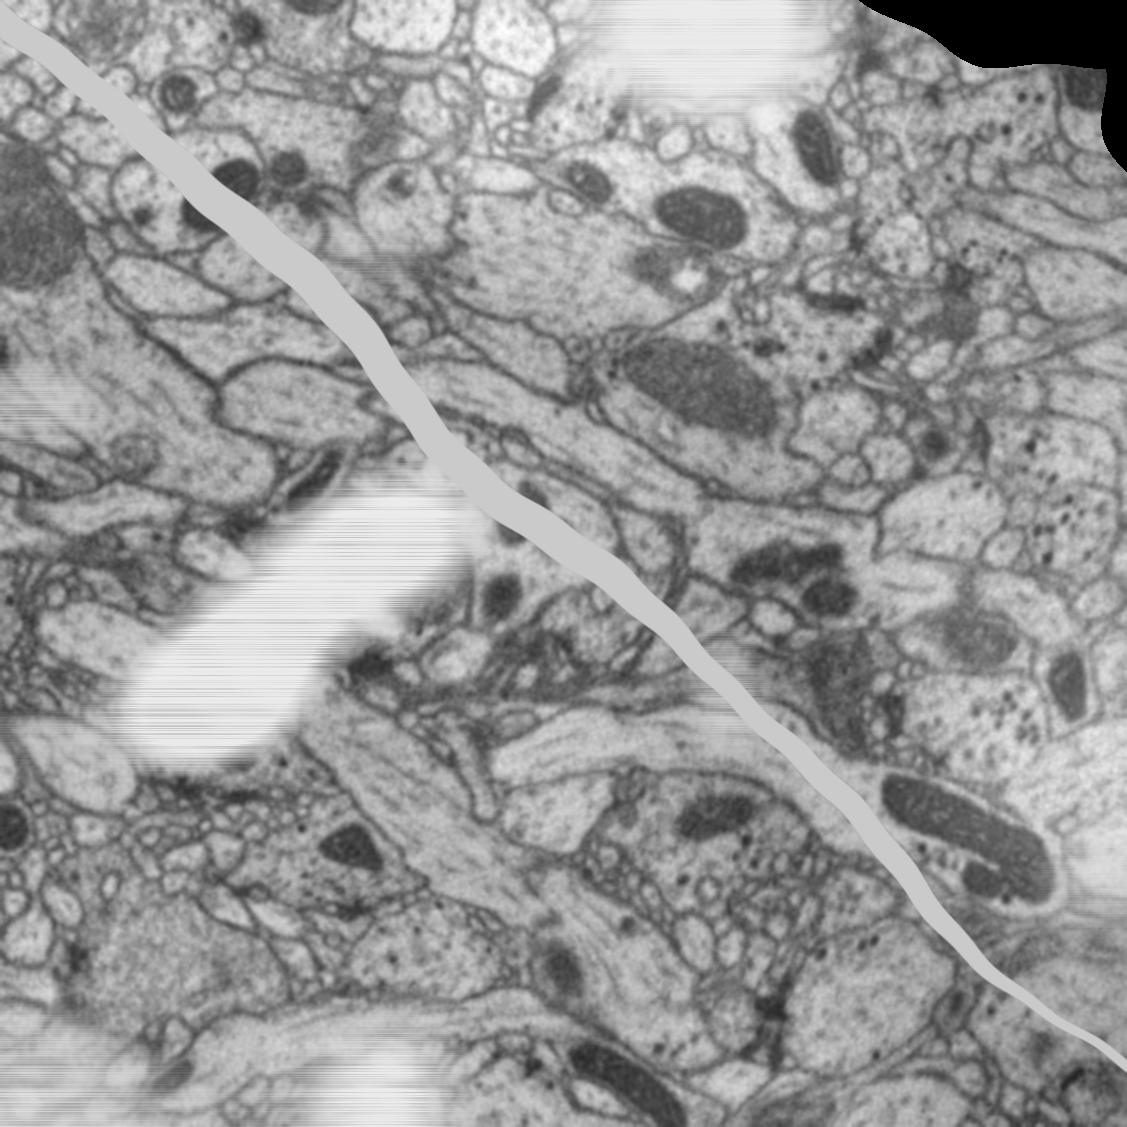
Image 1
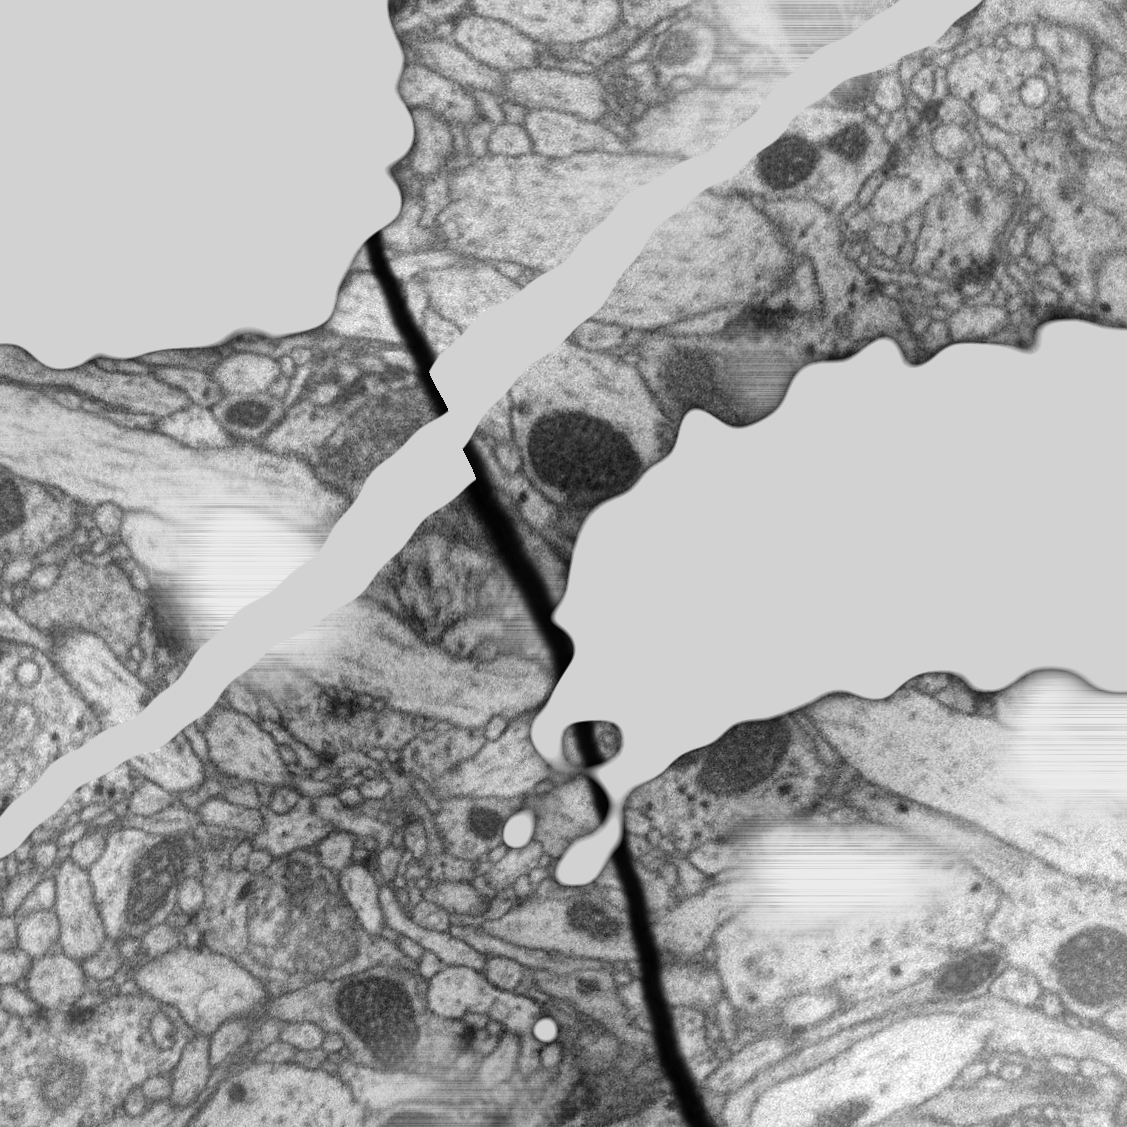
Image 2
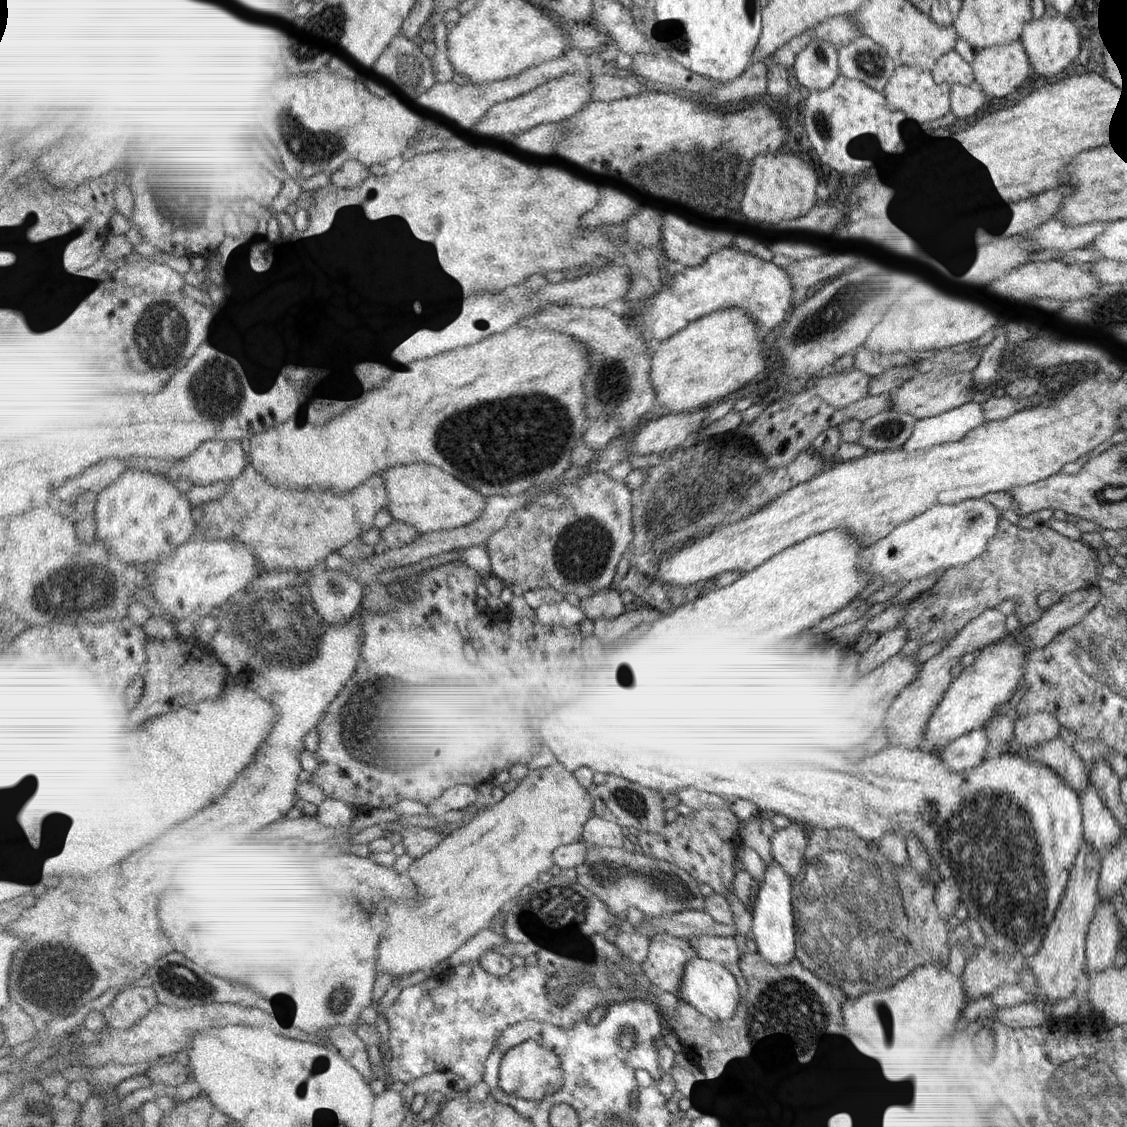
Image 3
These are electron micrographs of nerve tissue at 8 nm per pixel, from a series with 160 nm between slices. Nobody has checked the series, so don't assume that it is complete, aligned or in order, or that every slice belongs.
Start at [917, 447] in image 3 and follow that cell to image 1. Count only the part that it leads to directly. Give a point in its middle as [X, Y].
[207, 553]

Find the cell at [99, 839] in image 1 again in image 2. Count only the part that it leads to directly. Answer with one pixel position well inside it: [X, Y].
[150, 799]

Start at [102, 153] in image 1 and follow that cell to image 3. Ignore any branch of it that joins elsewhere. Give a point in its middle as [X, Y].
[914, 93]

